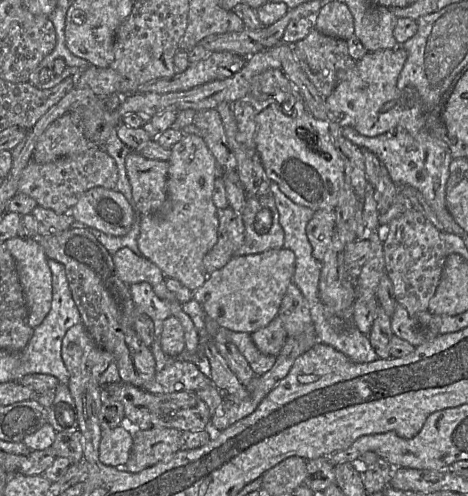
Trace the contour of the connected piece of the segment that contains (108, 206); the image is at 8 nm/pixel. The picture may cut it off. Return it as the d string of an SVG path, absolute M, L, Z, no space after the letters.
M95 187L80 196L70 214L78 224L108 235L123 236L133 224L136 207L117 190Z

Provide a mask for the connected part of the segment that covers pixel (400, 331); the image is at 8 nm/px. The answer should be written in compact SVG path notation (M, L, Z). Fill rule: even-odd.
M397 303L391 316L391 329L394 335L417 347L432 341L438 335L438 327L428 310L410 315L407 310Z

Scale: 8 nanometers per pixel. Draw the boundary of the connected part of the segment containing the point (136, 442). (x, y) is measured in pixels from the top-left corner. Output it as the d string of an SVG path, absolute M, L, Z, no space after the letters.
M153 427L133 430L133 444L124 468L138 473L171 456L179 450L181 431L175 428Z

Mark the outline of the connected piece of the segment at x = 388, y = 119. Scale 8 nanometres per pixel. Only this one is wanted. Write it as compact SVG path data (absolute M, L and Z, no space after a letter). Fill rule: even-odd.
M400 45L385 50L367 52L354 67L346 72L344 78L336 84L333 92L325 98L328 120L336 122L339 126L350 126L358 133L374 137L397 129L406 130L411 135L417 135L420 130L427 129L427 122L423 114L423 104L417 93L406 88L400 90L397 80L407 59L406 50Z

